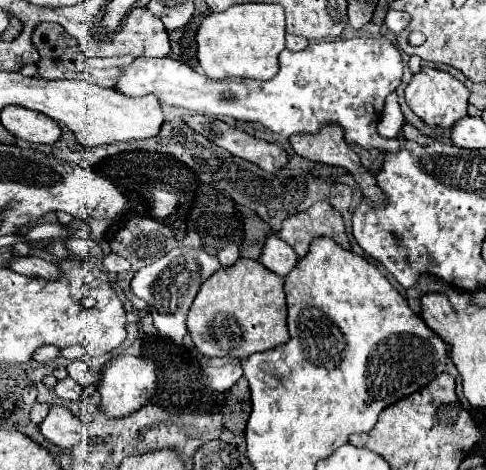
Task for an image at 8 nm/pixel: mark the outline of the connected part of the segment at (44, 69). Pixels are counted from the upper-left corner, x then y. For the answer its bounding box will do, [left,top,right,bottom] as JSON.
[31,23,121,87]

